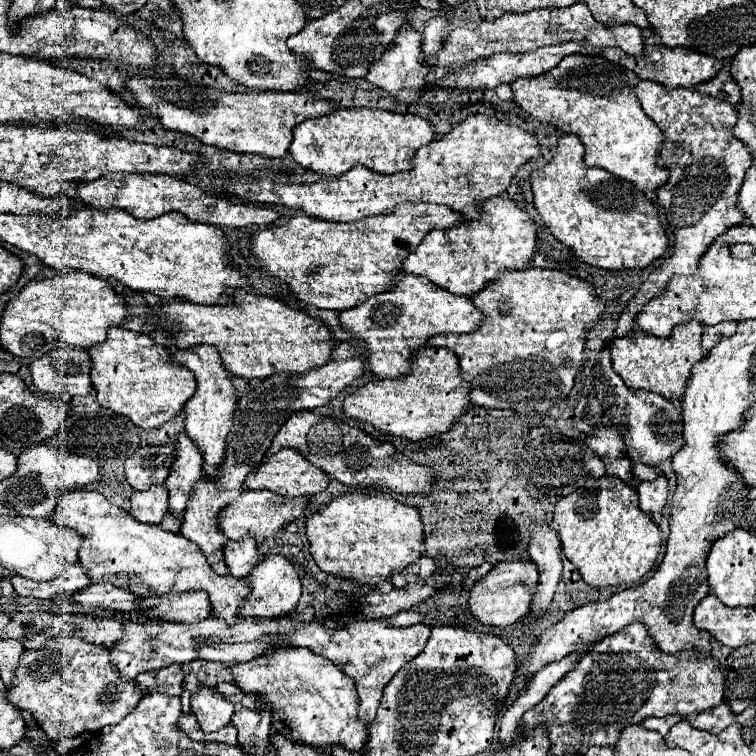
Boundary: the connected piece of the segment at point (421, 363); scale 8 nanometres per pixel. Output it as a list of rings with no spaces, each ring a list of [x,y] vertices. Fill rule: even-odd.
[[[425,346],[411,360],[411,370],[407,374],[401,374],[397,378],[367,382],[365,386],[359,386],[353,394],[349,394],[343,400],[343,414],[347,418],[371,424],[381,434],[393,434],[393,436],[401,436],[401,438],[409,438],[409,440],[421,440],[421,438],[429,438],[429,436],[447,432],[451,428],[451,424],[457,422],[457,418],[471,406],[469,396],[467,396],[469,388],[471,386],[459,376],[457,356],[451,350]]]

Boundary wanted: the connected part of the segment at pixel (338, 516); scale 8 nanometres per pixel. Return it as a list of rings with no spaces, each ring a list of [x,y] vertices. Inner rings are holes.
[[[347,492],[307,516],[307,540],[313,560],[325,574],[377,586],[423,554],[423,524],[417,508],[393,500],[389,494]]]

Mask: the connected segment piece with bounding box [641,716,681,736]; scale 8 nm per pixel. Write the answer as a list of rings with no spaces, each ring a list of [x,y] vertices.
[[[667,716],[667,718],[647,718],[647,720],[643,720],[641,722],[641,726],[643,728],[647,728],[647,730],[657,730],[661,736],[665,736],[667,732],[669,732],[669,728],[673,726],[673,724],[677,724],[681,718],[679,716]]]

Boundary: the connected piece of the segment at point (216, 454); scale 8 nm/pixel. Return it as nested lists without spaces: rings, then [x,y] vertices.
[[[171,340],[167,342],[167,348],[173,350],[173,360],[187,370],[195,374],[197,390],[191,396],[191,400],[185,404],[185,430],[191,436],[191,440],[199,446],[203,452],[203,470],[205,474],[215,474],[223,452],[225,452],[225,438],[233,424],[233,412],[235,412],[235,388],[231,384],[231,374],[223,368],[217,348],[213,346],[197,346],[191,350],[177,350],[173,348]]]

